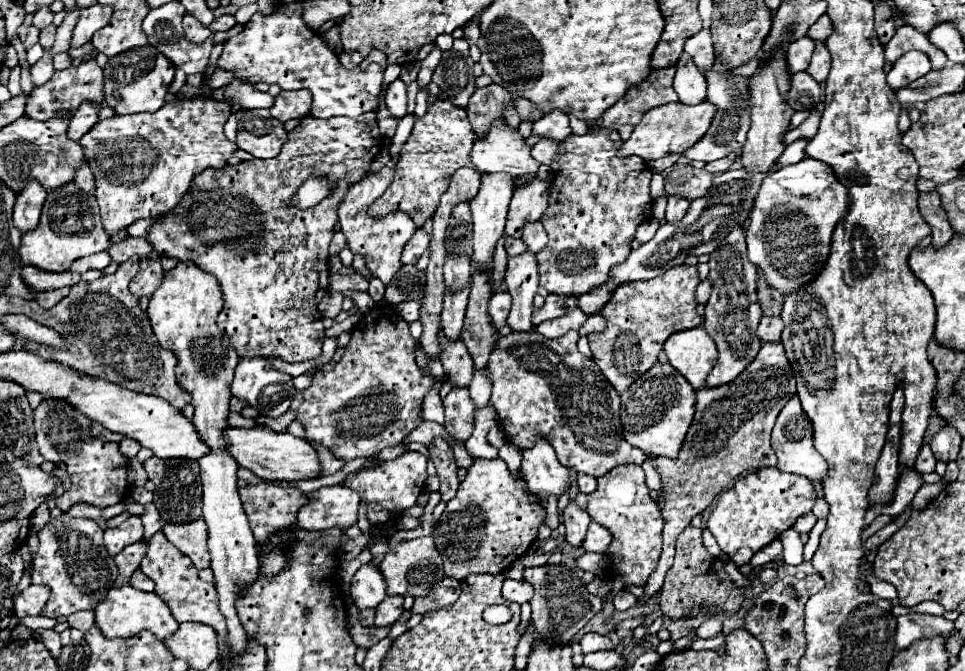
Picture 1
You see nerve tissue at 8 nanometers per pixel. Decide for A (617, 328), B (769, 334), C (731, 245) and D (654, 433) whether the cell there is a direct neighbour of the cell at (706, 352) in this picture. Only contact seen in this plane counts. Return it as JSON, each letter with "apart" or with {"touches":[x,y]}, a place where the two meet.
{"A":{"touches":[680,331]},"B":"apart","C":{"touches":[717,352]},"D":{"touches":[682,375]}}

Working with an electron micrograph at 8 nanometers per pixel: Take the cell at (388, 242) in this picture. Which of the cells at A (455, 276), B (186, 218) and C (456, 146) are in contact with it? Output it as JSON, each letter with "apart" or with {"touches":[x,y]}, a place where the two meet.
{"A":"apart","B":{"touches":[339,201]},"C":{"touches":[391,212]}}

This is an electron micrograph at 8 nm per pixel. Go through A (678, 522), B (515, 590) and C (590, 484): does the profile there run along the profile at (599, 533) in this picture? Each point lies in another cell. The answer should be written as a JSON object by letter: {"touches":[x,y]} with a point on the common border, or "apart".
{"A":"apart","B":"apart","C":"apart"}

